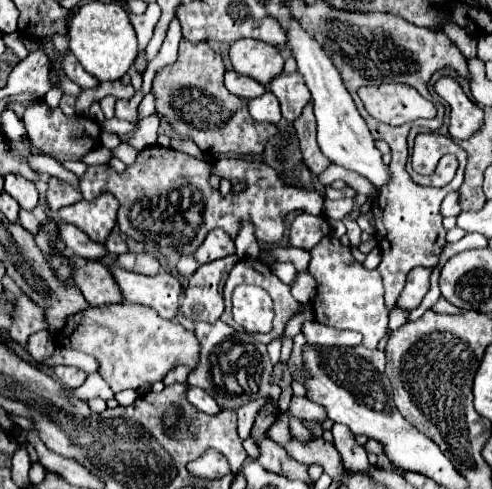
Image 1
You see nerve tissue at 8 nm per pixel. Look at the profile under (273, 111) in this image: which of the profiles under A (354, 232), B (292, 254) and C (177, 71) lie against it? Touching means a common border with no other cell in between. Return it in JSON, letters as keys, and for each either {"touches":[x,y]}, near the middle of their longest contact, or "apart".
{"A":"apart","B":"apart","C":{"touches":[256,119]}}

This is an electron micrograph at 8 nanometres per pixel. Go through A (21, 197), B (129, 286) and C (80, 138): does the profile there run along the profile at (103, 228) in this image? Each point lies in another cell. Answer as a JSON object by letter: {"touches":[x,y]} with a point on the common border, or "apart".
{"A":"apart","B":"apart","C":"apart"}

